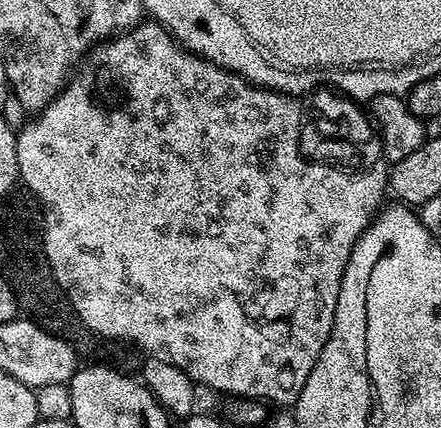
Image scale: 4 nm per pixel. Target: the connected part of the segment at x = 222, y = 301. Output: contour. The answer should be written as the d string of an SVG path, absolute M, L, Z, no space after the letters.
M151 19L141 20L134 29L100 42L90 54L96 73L104 81L116 81L124 96L121 105L103 105L96 93L96 77L77 72L64 90L16 135L19 180L23 188L37 197L48 217L48 253L54 275L64 294L85 327L104 339L121 337L133 346L156 355L163 355L177 365L197 386L229 393L232 399L251 399L276 405L295 406L314 363L330 339L338 291L350 251L385 204L390 189L390 169L387 164L372 165L368 173L351 173L332 165L319 165L300 151L302 105L295 97L260 89L232 72L223 64L215 65L205 57L179 45L168 30Z

